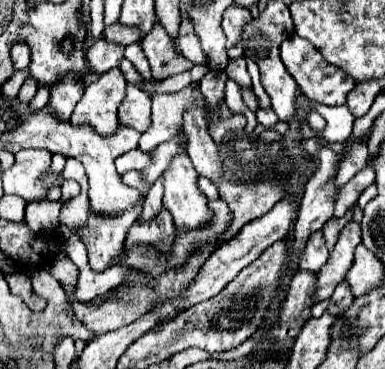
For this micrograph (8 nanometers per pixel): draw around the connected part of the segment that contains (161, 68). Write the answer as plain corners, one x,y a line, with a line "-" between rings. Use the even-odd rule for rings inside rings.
156,23
154,31
148,33
144,37
144,41
140,43
148,61
150,61
150,71
152,71
152,77
156,81
160,79
166,79
170,75
176,75
180,71
186,71
192,67
192,63
184,57
176,59
176,53
172,51
174,45
172,45
172,39
168,39
164,33
164,29
160,29
162,25

